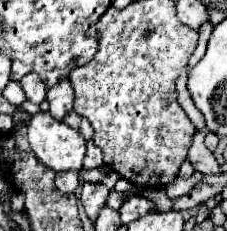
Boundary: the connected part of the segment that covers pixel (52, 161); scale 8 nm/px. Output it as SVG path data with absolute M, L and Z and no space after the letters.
M38 113L38 115L32 117L32 121L28 123L28 141L30 141L32 153L48 169L52 169L56 173L60 173L60 171L80 171L82 169L84 155L86 155L84 137L76 129L68 127L66 123L56 121L50 113Z

